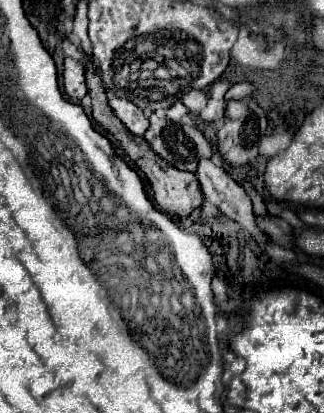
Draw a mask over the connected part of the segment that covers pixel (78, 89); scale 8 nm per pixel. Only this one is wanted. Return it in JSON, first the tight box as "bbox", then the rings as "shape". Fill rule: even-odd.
{"bbox":[63,57,87,101],"shape":[[[67,57],[63,65],[63,89],[69,99],[81,101],[87,95],[87,83],[85,83],[85,65]]]}

